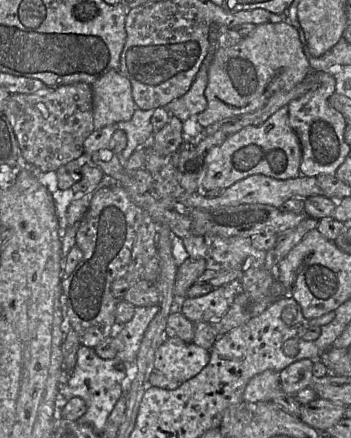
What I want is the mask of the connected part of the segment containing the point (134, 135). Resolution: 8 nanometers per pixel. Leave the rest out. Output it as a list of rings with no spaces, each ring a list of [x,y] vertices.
[[[136,107],[129,121],[116,123],[117,129],[124,131],[127,135],[127,145],[122,153],[118,154],[122,166],[124,166],[137,147],[143,145],[154,134],[151,124],[153,113],[154,110],[141,110]]]

